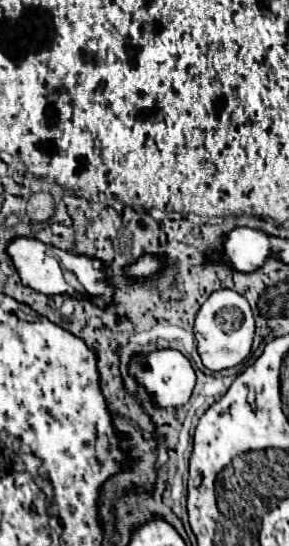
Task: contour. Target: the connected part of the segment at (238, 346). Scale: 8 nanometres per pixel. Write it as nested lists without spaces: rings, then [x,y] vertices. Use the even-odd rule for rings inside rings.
[[[230,289],[216,291],[200,307],[196,323],[194,323],[194,333],[196,333],[198,353],[200,353],[202,363],[210,371],[222,371],[222,369],[234,367],[250,355],[250,347],[252,347],[252,339],[254,339],[252,309],[240,293],[230,291]]]

